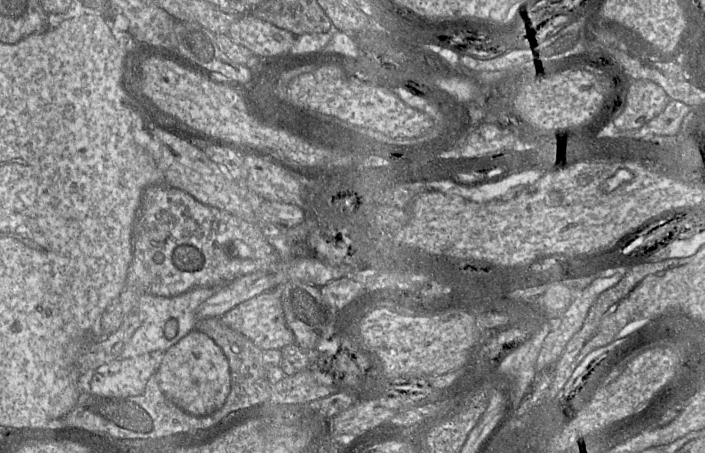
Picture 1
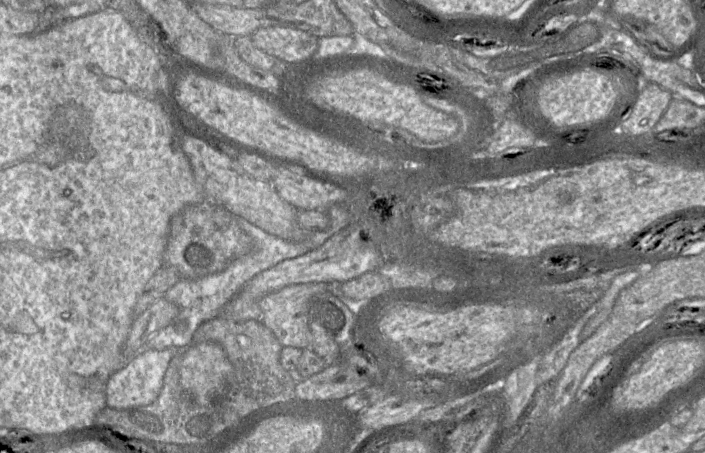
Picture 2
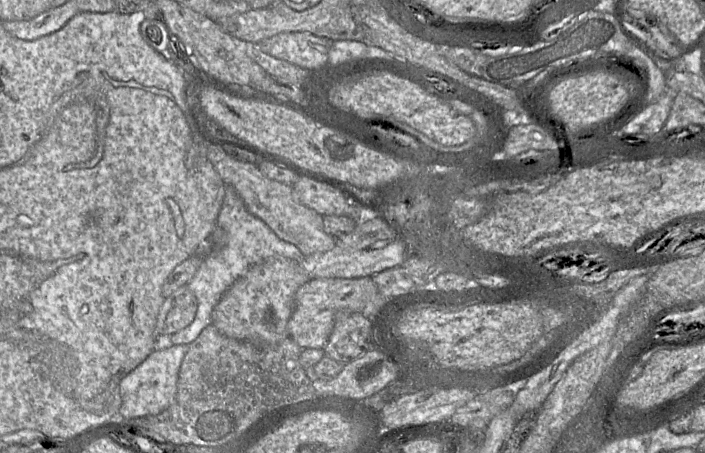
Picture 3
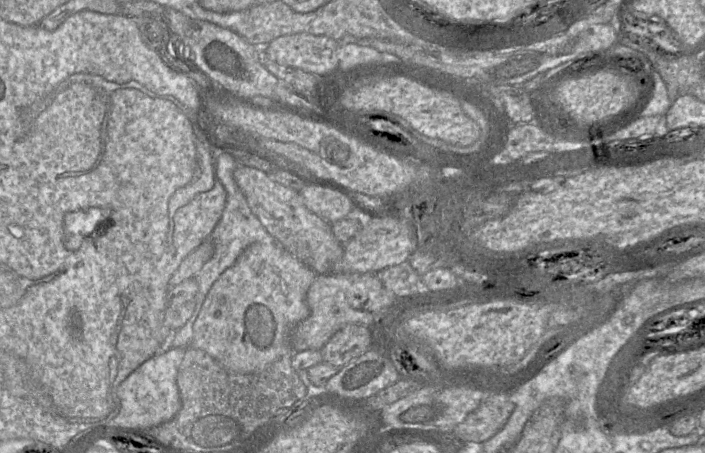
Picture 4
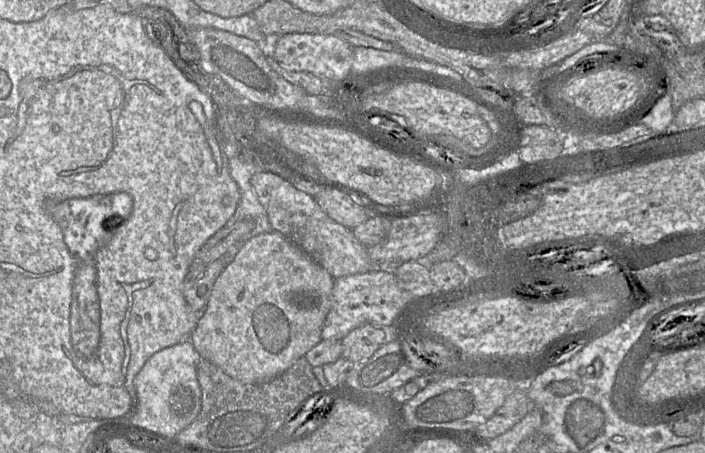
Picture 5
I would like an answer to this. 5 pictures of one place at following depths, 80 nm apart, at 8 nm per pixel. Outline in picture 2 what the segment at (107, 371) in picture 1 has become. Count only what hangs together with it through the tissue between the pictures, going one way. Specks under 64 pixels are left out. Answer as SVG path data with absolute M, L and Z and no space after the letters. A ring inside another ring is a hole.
M147 350L127 360L110 375L105 384L106 406L114 409L131 409L153 403L162 388L163 378L171 359L180 356L184 350Z

